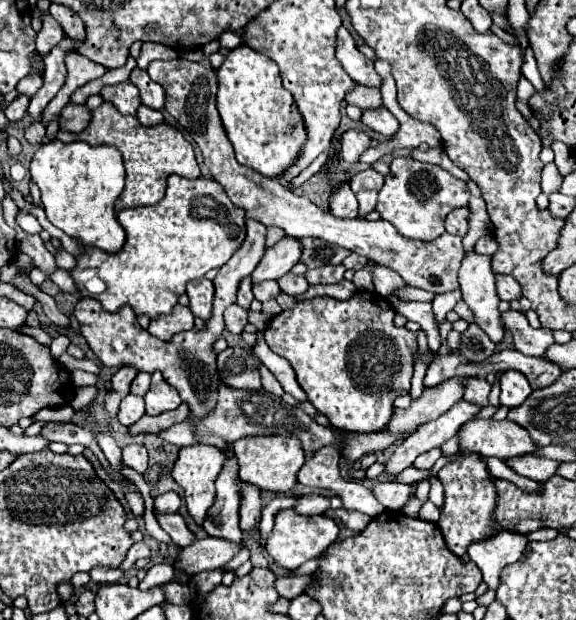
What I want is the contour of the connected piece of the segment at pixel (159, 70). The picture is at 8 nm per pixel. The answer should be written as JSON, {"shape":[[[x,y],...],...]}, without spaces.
{"shape":[[[172,59],[172,61],[152,61],[148,65],[148,75],[164,87],[166,91],[166,111],[192,135],[192,139],[198,143],[204,163],[208,165],[212,177],[224,187],[226,195],[236,207],[242,207],[246,211],[246,217],[262,221],[266,227],[278,225],[286,231],[290,237],[320,237],[328,243],[336,243],[340,247],[346,247],[376,265],[384,265],[402,279],[412,285],[420,287],[432,293],[446,293],[458,289],[458,267],[464,257],[462,237],[444,233],[434,241],[416,241],[402,237],[392,223],[378,219],[378,221],[366,221],[366,219],[338,219],[330,211],[324,211],[316,207],[310,199],[294,195],[286,185],[282,185],[278,179],[266,179],[258,171],[252,171],[250,167],[244,167],[236,161],[232,143],[226,137],[226,131],[222,127],[218,109],[216,109],[216,71],[206,63],[194,63],[188,59]]]}

